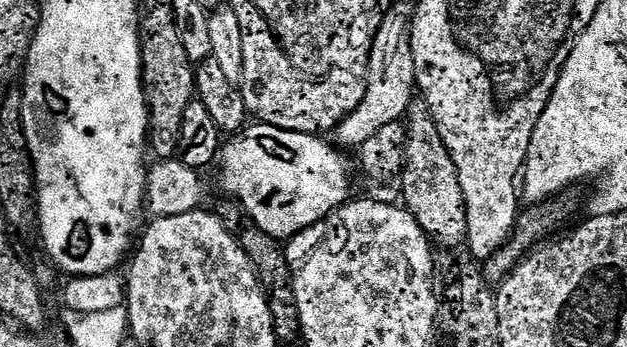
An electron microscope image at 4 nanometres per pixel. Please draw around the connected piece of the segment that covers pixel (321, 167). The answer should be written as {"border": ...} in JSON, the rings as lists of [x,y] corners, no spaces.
{"border":[[[252,123],[233,141],[236,141],[233,145],[225,144],[222,149],[222,160],[219,162],[220,185],[226,192],[236,196],[233,198],[247,211],[250,219],[254,219],[254,223],[258,223],[258,227],[266,231],[266,235],[275,237],[281,243],[287,242],[297,237],[302,230],[329,217],[341,205],[348,204],[348,192],[352,189],[352,173],[348,170],[348,161],[335,144],[327,145],[323,136]]]}

